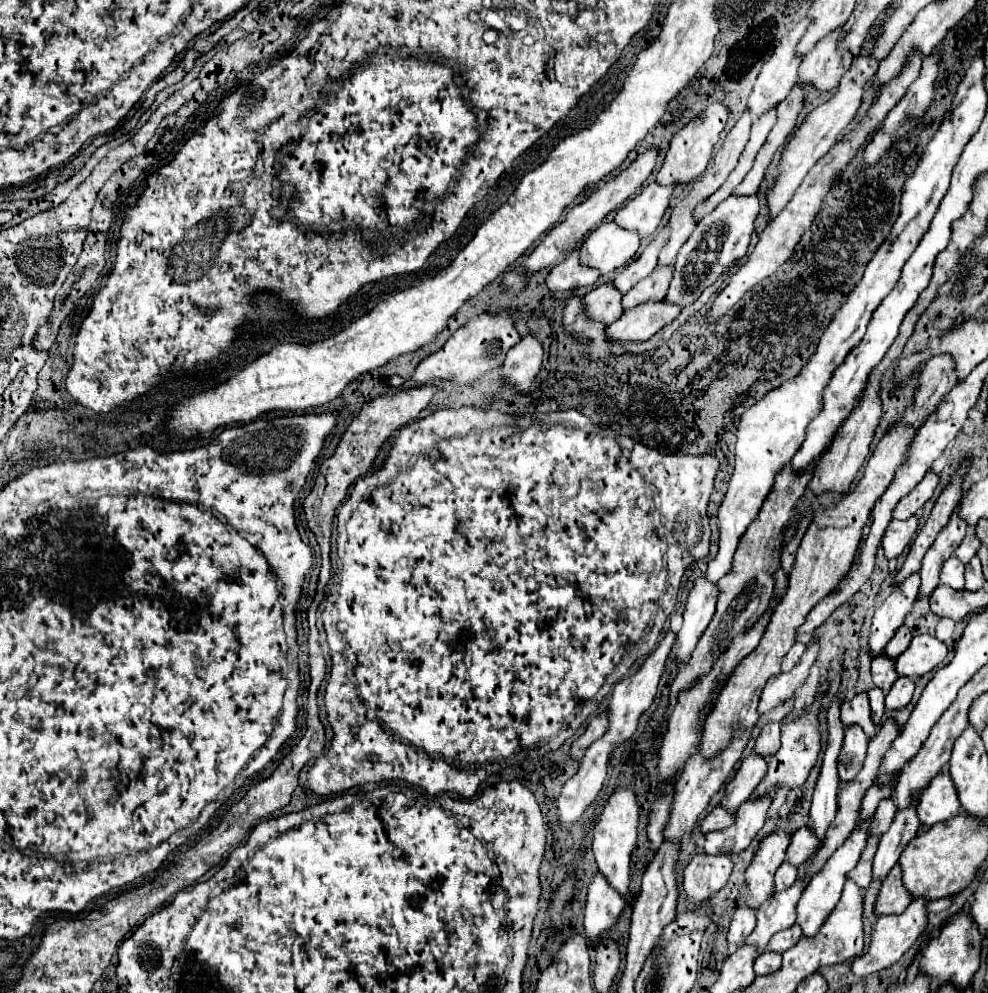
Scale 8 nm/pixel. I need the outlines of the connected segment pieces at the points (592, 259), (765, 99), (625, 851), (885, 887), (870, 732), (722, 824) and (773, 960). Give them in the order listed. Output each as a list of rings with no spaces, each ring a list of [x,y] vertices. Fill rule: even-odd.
[[[604,222],[592,230],[580,248],[580,262],[598,268],[600,274],[610,274],[630,262],[640,248],[638,232],[618,228],[618,224]]]
[[[810,18],[800,20],[800,22],[776,44],[776,48],[774,48],[770,60],[764,64],[762,72],[758,74],[758,80],[756,80],[756,84],[754,84],[754,90],[752,90],[750,98],[748,98],[748,110],[752,112],[752,118],[754,118],[754,120],[758,120],[758,116],[760,116],[762,112],[766,112],[768,108],[772,108],[774,104],[782,102],[782,100],[790,94],[792,86],[798,82],[798,66],[802,64],[802,56],[798,56],[796,46],[798,46],[800,38],[804,36],[808,24],[810,24]]]
[[[616,788],[604,804],[602,814],[594,826],[594,842],[592,852],[598,864],[598,870],[610,880],[610,884],[626,898],[630,884],[630,854],[636,844],[638,830],[638,804],[632,788]]]
[[[896,864],[888,876],[882,882],[882,888],[878,892],[878,900],[874,904],[876,916],[888,916],[888,914],[902,914],[902,910],[912,902],[910,892],[906,892],[902,884],[902,870]]]
[[[858,692],[850,698],[846,698],[840,706],[840,712],[842,712],[842,724],[848,726],[848,724],[858,724],[868,738],[872,738],[876,734],[876,726],[870,718],[870,704],[868,704],[868,694],[866,692]]]
[[[716,806],[702,822],[700,822],[700,832],[702,834],[708,834],[708,832],[714,832],[714,830],[722,830],[722,828],[728,828],[734,824],[734,812],[726,812],[724,808]]]
[[[766,950],[764,954],[760,954],[756,960],[754,960],[754,972],[756,976],[764,976],[764,974],[772,974],[780,968],[782,964],[782,956],[778,952],[770,952]]]

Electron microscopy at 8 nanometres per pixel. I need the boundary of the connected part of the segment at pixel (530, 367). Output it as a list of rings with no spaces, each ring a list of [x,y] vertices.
[[[524,336],[510,352],[506,354],[502,376],[508,380],[512,388],[522,392],[522,388],[530,388],[542,364],[542,342],[534,336]]]

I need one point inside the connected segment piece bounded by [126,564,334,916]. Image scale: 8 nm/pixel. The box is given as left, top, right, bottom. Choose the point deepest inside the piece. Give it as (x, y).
(275, 792)

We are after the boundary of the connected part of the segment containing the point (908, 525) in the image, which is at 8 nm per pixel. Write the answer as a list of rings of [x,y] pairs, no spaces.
[[[912,516],[904,522],[900,520],[892,520],[886,528],[886,534],[882,538],[882,548],[884,548],[884,556],[886,560],[898,558],[902,554],[902,550],[906,548],[906,544],[910,542],[910,538],[916,534],[918,528],[918,518]]]

